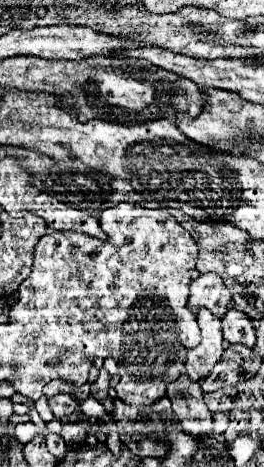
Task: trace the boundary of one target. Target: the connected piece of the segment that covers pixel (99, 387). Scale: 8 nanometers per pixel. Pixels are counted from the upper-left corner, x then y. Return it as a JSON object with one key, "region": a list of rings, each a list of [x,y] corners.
{"region":[[[100,369],[98,379],[92,383],[92,395],[94,395],[98,401],[102,401],[106,409],[112,407],[112,399],[110,399],[110,395],[108,395],[108,383],[110,383],[108,371],[106,371],[106,369]]]}

